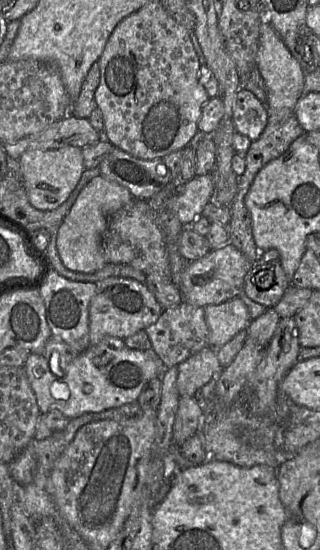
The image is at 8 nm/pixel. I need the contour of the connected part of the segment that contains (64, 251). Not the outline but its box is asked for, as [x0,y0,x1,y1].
[56,175,133,273]

